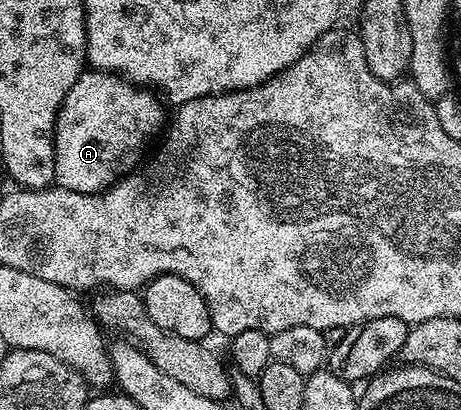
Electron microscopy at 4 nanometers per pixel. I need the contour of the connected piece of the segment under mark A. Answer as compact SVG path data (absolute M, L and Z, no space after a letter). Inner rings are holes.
M99 70L81 72L56 115L55 183L61 188L87 194L111 188L117 180L131 173L145 159L144 151L152 136L159 137L165 131L165 105L162 100L160 105L159 99L155 91L137 86L123 76Z

